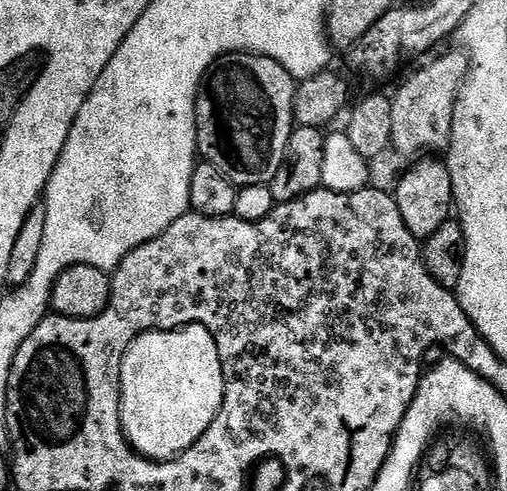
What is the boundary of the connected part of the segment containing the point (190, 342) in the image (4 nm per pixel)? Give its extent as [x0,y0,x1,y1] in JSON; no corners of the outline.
[119,323,223,461]

